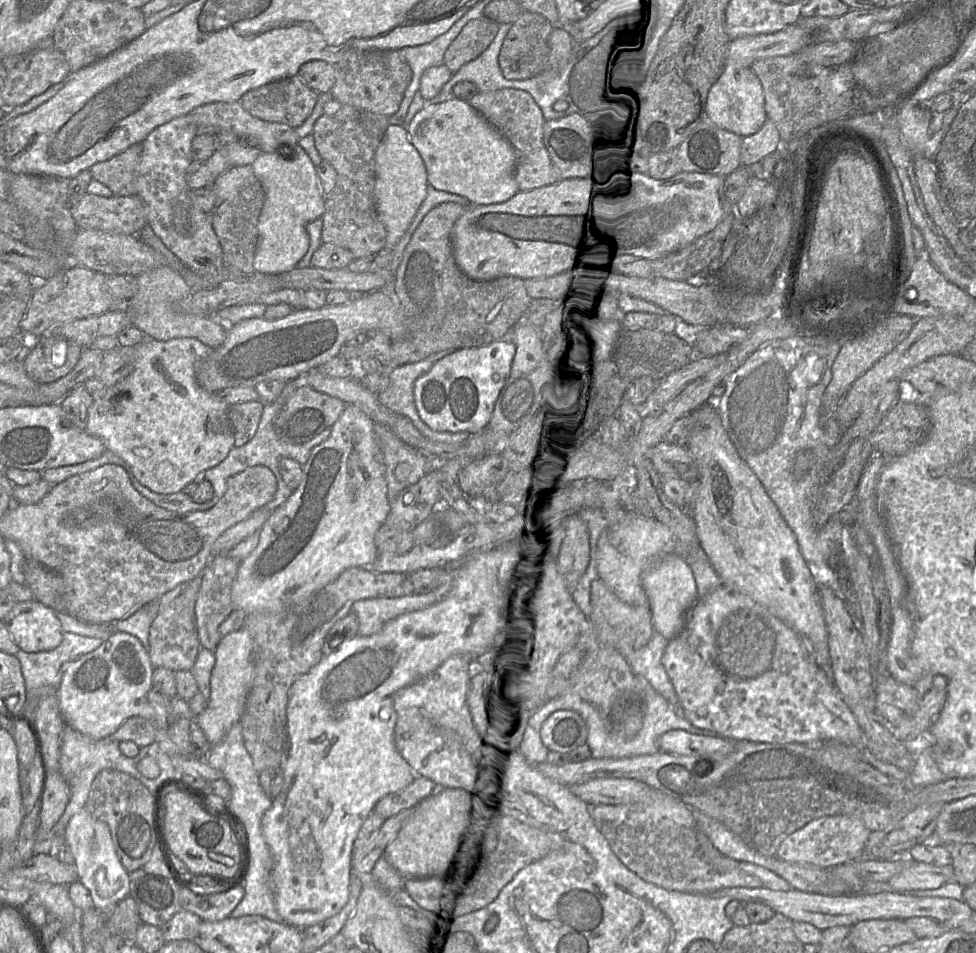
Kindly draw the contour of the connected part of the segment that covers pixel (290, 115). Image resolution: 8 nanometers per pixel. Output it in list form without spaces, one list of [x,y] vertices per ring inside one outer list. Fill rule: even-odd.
[[[297,75],[276,80],[246,92],[239,100],[250,115],[268,122],[283,123],[297,128],[311,114],[319,93],[309,88]]]

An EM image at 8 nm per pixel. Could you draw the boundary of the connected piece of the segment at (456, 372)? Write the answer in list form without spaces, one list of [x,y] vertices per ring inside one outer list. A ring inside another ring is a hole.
[[[508,336],[484,347],[461,349],[444,357],[415,382],[414,397],[420,418],[434,431],[479,434],[487,427],[500,392],[511,376],[515,355],[516,345]]]

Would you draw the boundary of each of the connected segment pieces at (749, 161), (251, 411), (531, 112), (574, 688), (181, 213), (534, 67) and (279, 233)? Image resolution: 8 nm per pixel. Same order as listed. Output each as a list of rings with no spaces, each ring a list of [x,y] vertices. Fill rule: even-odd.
[[[767,120],[755,134],[742,138],[740,165],[748,167],[773,154],[781,146],[779,131],[771,120]]]
[[[252,400],[230,406],[229,418],[233,427],[235,447],[246,444],[254,436],[264,405],[261,400]]]
[[[513,88],[479,91],[467,102],[513,147],[516,154],[515,180],[519,191],[530,191],[562,180],[560,170],[552,162],[543,142],[546,119],[528,92]]]
[[[532,552],[512,574],[504,588],[502,632],[508,639],[505,653],[506,674],[514,681],[529,705],[548,703],[567,694],[576,694],[594,705],[609,725],[609,731],[635,736],[642,727],[646,709],[643,683],[624,658],[645,646],[655,630],[650,605],[633,606],[620,600],[600,579],[591,583],[592,612],[587,619],[571,597],[563,592],[556,580],[546,553]]]
[[[189,113],[155,128],[142,141],[136,178],[136,195],[146,205],[148,225],[166,248],[181,257],[192,271],[205,267],[207,260],[223,254],[212,226],[211,215],[195,208],[186,181],[187,169],[194,161],[191,156],[192,141],[197,134],[198,127]]]
[[[523,11],[512,23],[498,55],[503,76],[511,80],[524,80],[541,74],[548,67],[549,37],[553,29],[549,20],[541,14]]]
[[[283,144],[278,147],[276,152],[262,152],[251,166],[264,189],[264,203],[257,226],[258,243],[253,262],[254,272],[279,274],[291,271],[297,267],[297,263],[308,251],[310,244],[310,237],[307,230],[308,225],[316,219],[321,218],[325,212],[325,198],[321,192],[316,168],[308,154],[299,144],[291,147]],[[287,148],[291,148],[292,152],[285,155],[278,155]]]

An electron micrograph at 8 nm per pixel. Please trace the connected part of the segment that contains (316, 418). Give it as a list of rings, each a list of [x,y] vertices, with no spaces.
[[[299,384],[277,414],[274,430],[277,436],[287,443],[304,443],[325,428],[332,427],[345,407],[346,403],[339,398],[319,392],[306,384]]]

